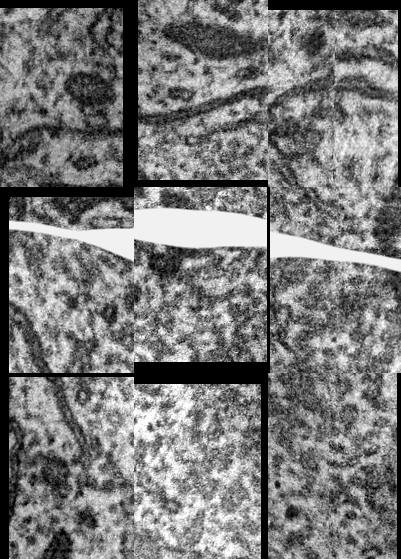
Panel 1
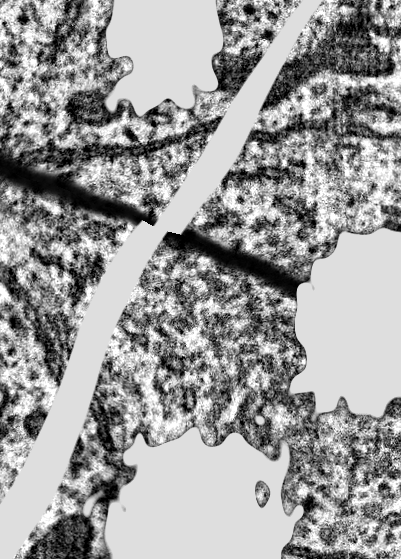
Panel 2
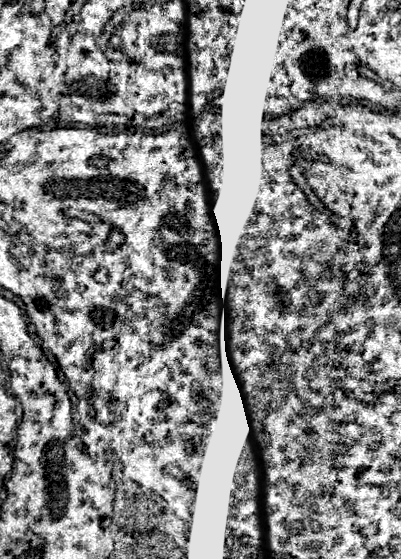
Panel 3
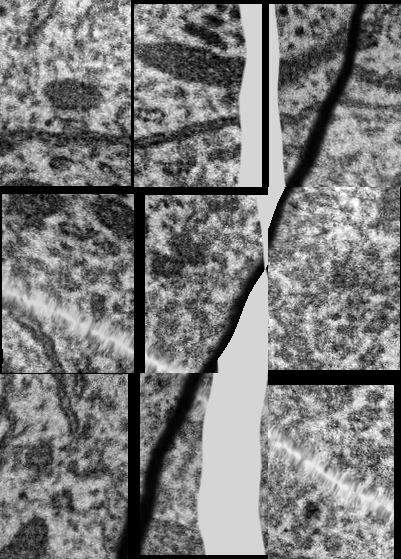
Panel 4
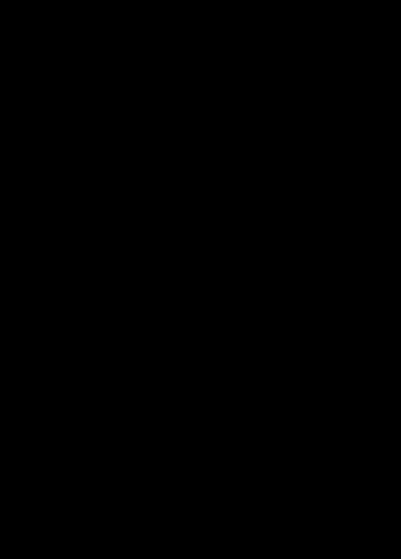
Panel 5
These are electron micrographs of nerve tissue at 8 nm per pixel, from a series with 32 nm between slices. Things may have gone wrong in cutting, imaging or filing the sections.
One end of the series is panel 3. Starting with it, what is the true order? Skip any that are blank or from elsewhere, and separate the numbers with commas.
3, 1, 4, 2

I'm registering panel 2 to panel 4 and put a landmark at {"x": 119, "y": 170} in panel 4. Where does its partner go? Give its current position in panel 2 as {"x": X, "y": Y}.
{"x": 124, "y": 179}

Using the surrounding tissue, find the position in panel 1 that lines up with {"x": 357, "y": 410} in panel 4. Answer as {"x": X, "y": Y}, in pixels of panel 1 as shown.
{"x": 361, "y": 435}

